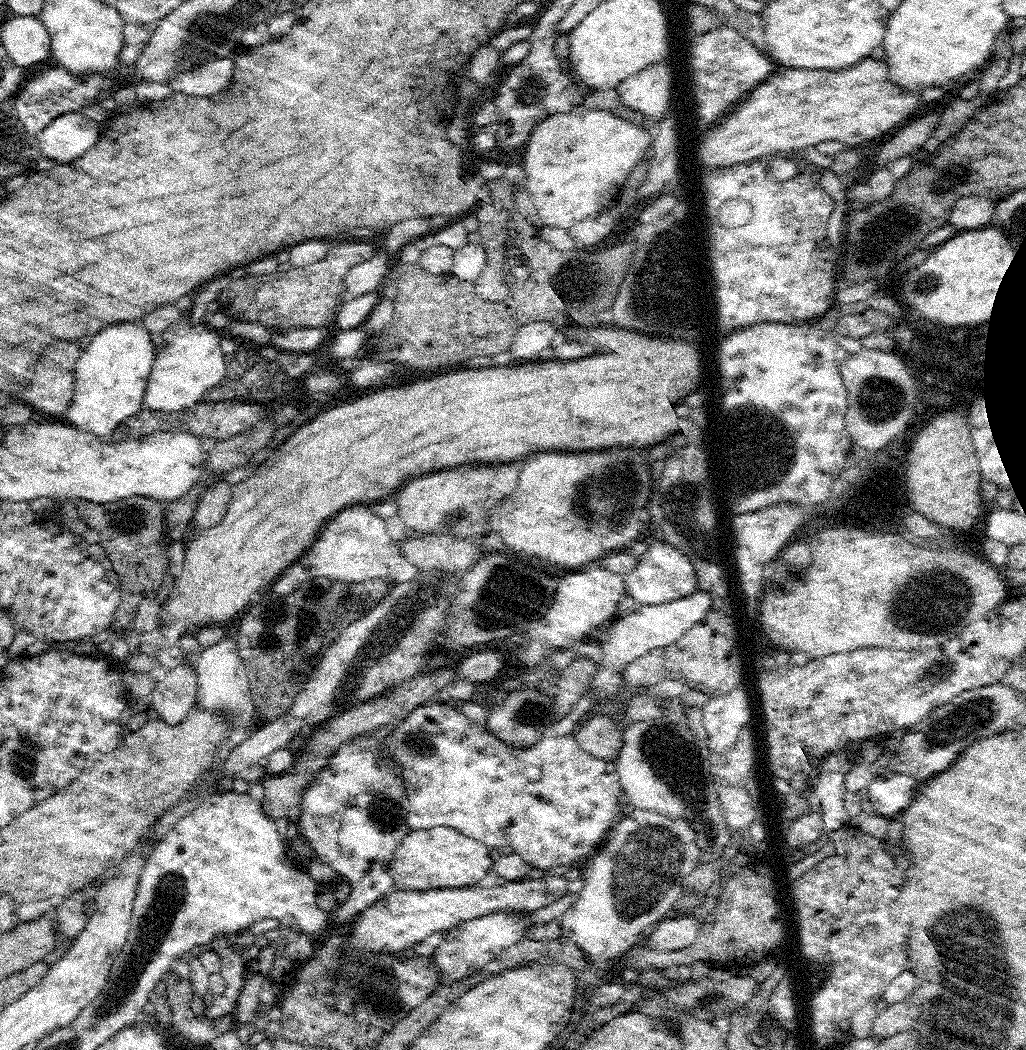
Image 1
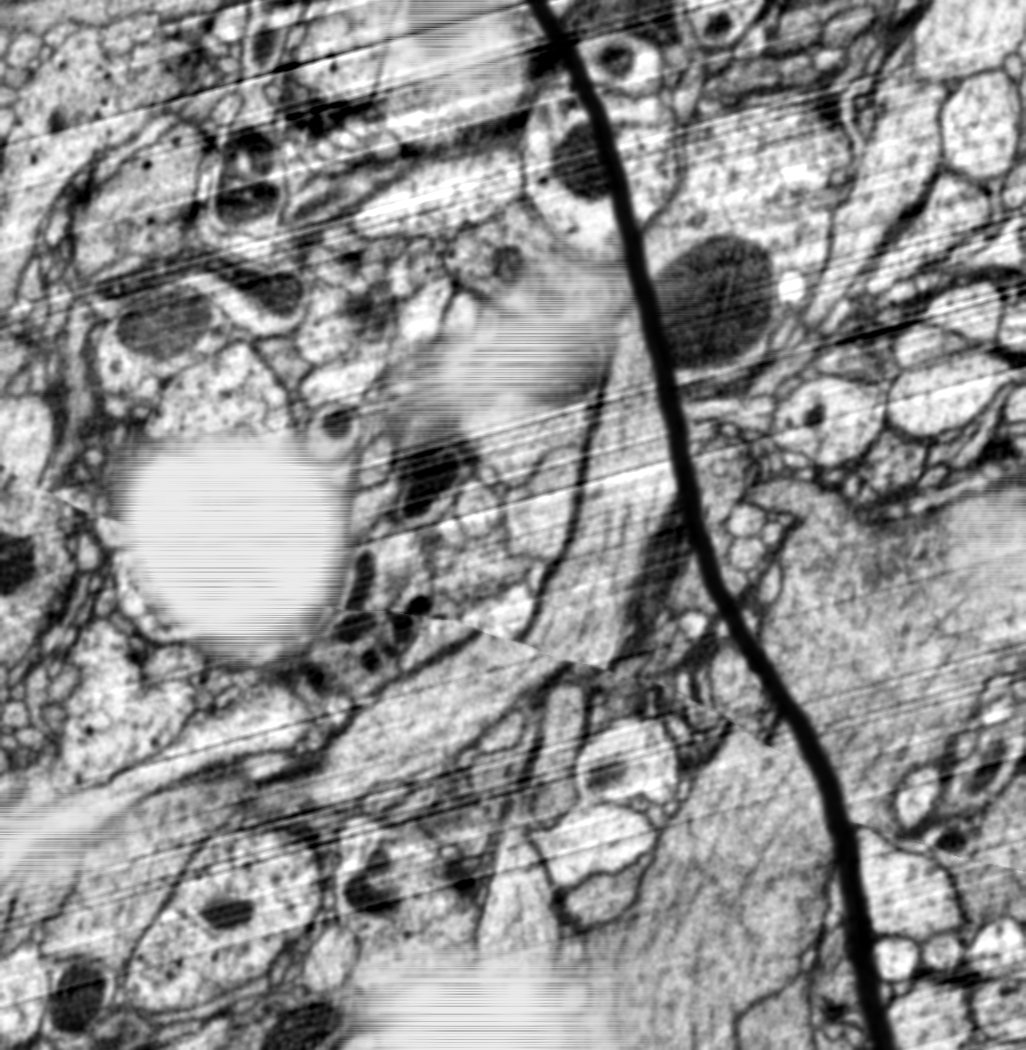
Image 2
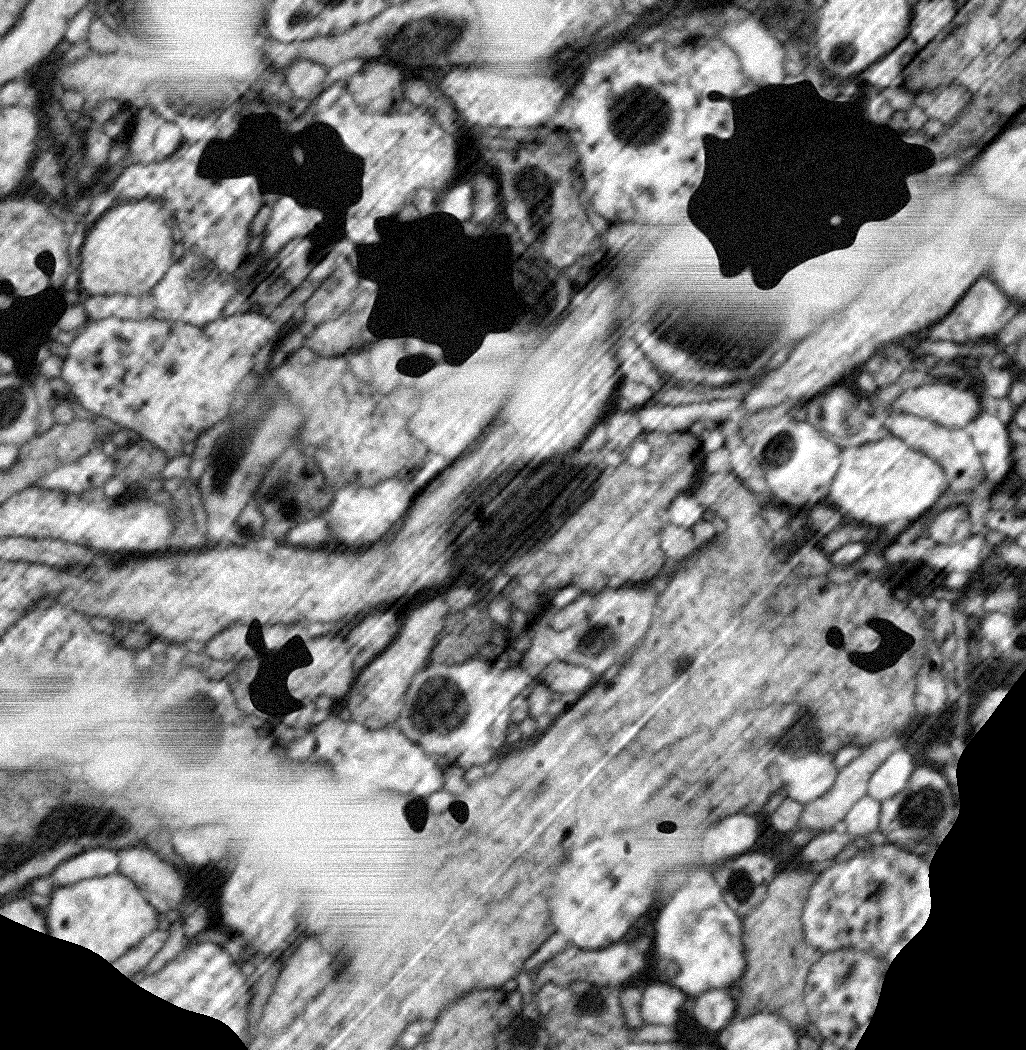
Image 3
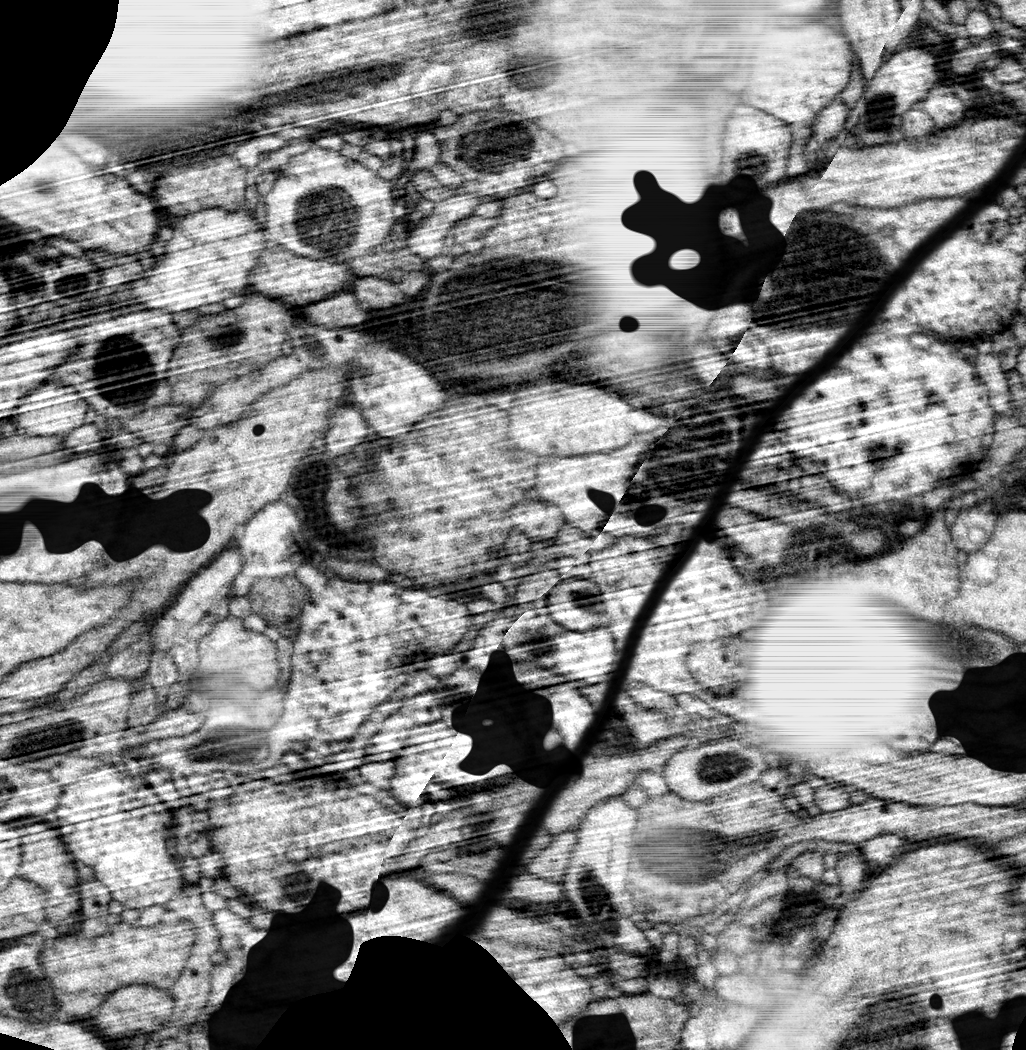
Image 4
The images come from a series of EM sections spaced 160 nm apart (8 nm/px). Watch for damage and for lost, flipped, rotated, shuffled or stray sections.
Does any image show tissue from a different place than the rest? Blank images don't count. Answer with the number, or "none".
none

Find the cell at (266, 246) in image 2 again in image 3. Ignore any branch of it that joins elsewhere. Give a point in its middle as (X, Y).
(305, 77)

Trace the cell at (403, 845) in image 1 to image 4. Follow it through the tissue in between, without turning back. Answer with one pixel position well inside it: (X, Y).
(461, 742)

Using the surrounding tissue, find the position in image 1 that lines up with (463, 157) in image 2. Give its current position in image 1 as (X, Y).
(752, 570)

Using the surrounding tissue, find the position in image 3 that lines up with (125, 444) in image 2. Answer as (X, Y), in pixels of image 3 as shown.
(110, 185)

